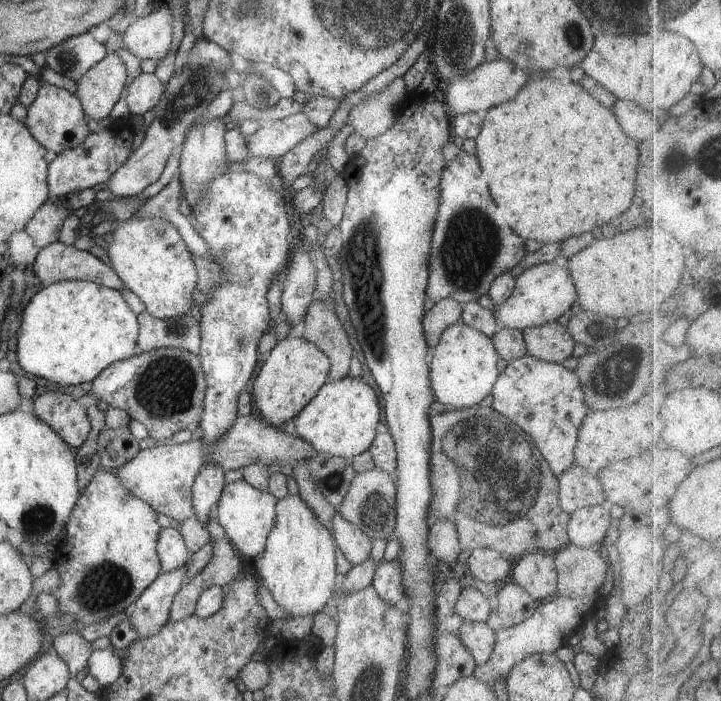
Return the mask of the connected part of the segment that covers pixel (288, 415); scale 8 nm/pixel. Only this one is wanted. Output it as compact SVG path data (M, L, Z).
M283 338L264 356L264 364L250 384L252 394L252 404L258 408L257 414L267 424L274 427L283 427L284 424L298 416L298 413L316 396L316 393L329 382L329 372L331 362L315 344L308 342L304 338Z

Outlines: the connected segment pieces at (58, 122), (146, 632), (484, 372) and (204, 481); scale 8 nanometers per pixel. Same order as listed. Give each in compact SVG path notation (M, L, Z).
M42 83L34 102L27 108L25 126L35 140L47 150L45 159L52 162L61 152L75 149L86 140L89 133L88 118L75 93L62 87Z
M188 564L178 568L178 570L162 571L158 578L154 580L154 583L150 584L150 587L146 588L146 591L136 600L133 612L130 614L130 620L132 620L130 624L136 630L139 638L146 639L154 636L156 632L160 632L164 624L169 622L169 611L172 602L176 594L182 589L182 586L189 582L188 576L190 576L188 574Z
M458 320L442 332L430 358L430 383L436 401L450 410L462 410L478 405L492 393L499 376L496 353L490 337Z
M204 464L204 468L198 472L192 488L192 506L194 506L194 517L206 526L210 522L214 506L218 503L222 494L224 483L224 470L218 464Z

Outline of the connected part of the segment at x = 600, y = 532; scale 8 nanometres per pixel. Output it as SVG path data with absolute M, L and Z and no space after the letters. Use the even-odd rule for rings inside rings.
M606 503L576 510L567 527L569 543L584 549L598 547L612 526L615 513Z

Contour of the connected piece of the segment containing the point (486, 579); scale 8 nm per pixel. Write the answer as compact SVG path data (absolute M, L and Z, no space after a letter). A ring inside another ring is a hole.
M485 547L472 551L466 563L470 573L489 586L495 582L505 581L512 570L511 562L500 552Z

